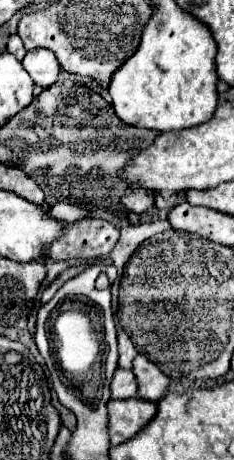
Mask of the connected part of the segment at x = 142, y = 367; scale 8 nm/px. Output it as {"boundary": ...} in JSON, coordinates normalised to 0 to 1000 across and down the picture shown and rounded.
{"boundary":[[[585,774],[568,783],[568,813],[594,835],[594,865],[637,874],[679,874],[722,839],[722,822],[628,778]]]}

